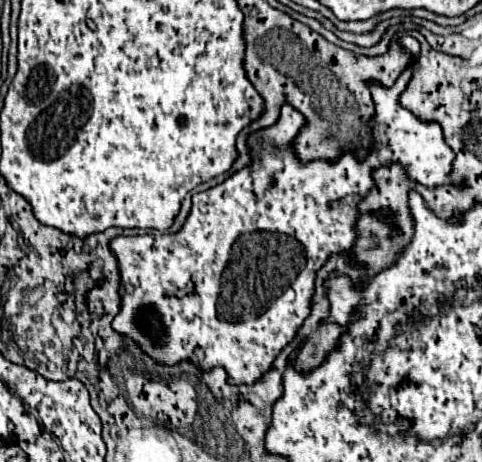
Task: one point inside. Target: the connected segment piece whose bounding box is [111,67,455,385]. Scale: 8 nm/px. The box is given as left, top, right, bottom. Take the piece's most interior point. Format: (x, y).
(253, 261)

